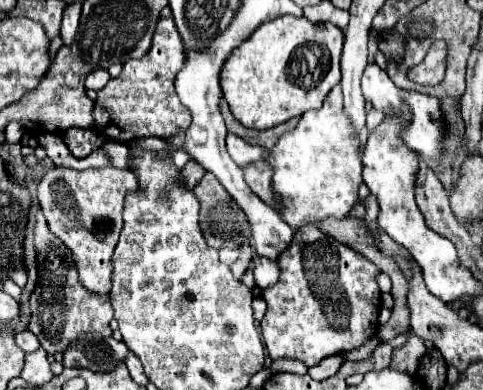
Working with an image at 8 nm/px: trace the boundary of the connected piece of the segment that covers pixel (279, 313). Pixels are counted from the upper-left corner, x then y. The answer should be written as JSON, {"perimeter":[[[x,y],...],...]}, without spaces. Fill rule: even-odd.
{"perimeter":[[[313,227],[295,231],[291,245],[279,255],[279,281],[263,291],[267,313],[261,321],[261,335],[271,359],[295,357],[307,367],[329,355],[359,347],[377,331],[381,291],[375,277],[379,269]]]}

